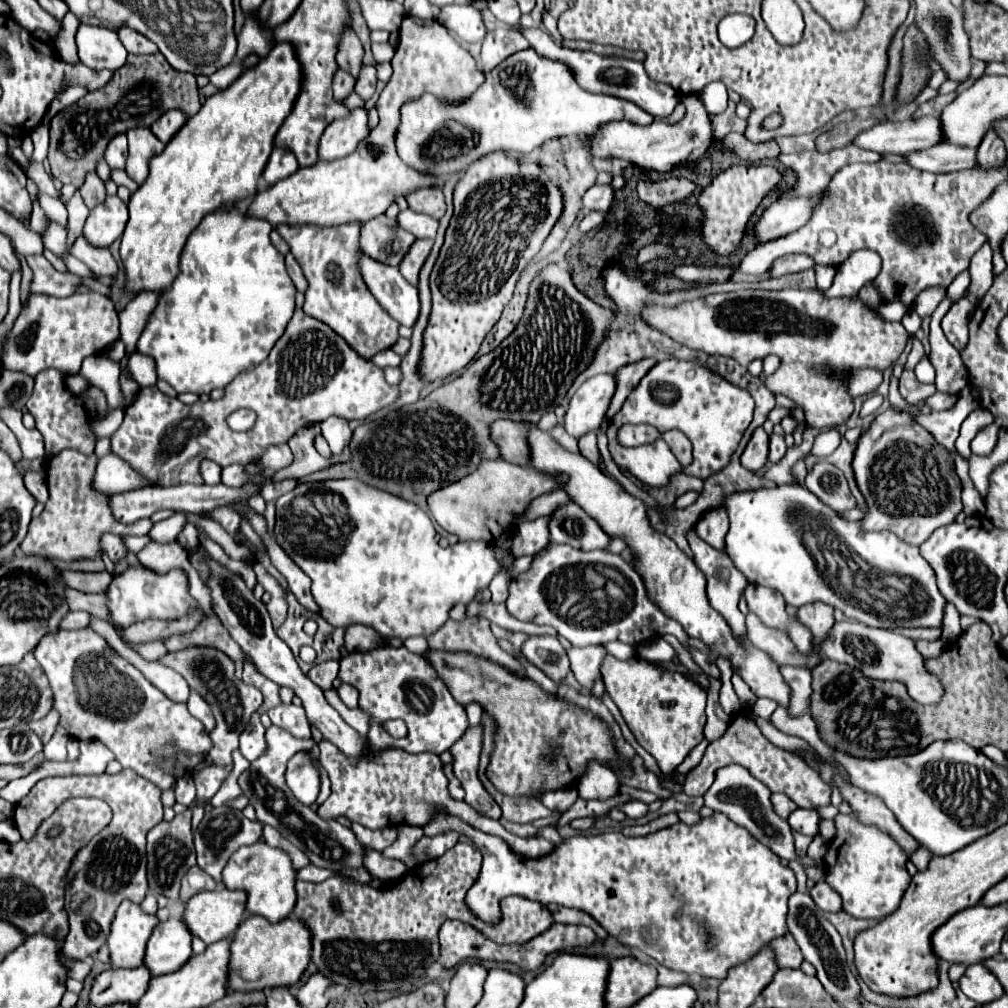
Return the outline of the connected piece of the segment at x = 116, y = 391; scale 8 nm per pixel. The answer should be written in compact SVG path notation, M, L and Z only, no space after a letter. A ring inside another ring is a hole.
M89 356L83 360L79 374L89 378L93 386L97 386L103 394L107 394L105 398L109 402L109 410L123 408L121 406L121 384L117 382L117 378L121 376L119 362L105 358L105 356Z

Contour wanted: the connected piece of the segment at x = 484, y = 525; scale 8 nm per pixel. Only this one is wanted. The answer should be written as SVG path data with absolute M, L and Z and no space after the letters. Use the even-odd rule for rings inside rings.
M503 458L485 460L473 474L461 478L461 482L429 494L427 506L433 520L443 530L459 536L459 540L487 540L493 544L503 532L513 532L515 514L521 514L533 498L557 490L557 484L561 484L559 478L547 478L529 466L515 466Z

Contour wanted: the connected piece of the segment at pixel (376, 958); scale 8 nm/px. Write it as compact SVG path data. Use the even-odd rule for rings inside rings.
M459 842L455 848L445 852L437 862L431 860L431 862L421 864L421 876L419 876L419 868L411 868L391 888L389 886L371 888L373 876L365 868L339 870L333 878L327 878L321 884L297 880L297 904L295 904L293 914L299 916L305 924L309 924L313 932L313 958L311 960L317 966L323 964L323 974L327 978L343 986L357 986L357 988L367 986L369 990L379 990L379 992L399 990L405 982L421 980L425 976L425 970L439 958L439 928L449 918L473 924L497 944L529 942L531 938L545 932L553 924L553 918L545 906L541 906L539 902L533 902L527 898L515 898L515 896L507 896L499 902L501 920L497 924L481 922L465 904L465 894L475 884L479 870L481 870L481 852L465 842ZM335 900L339 900L339 908L341 908L339 912L333 906Z

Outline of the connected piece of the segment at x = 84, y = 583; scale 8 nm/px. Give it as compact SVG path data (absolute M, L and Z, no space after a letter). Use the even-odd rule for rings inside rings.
M63 570L65 584L69 588L75 588L79 592L95 594L95 592L105 592L111 582L111 574L107 570L103 572L73 572L73 570Z

